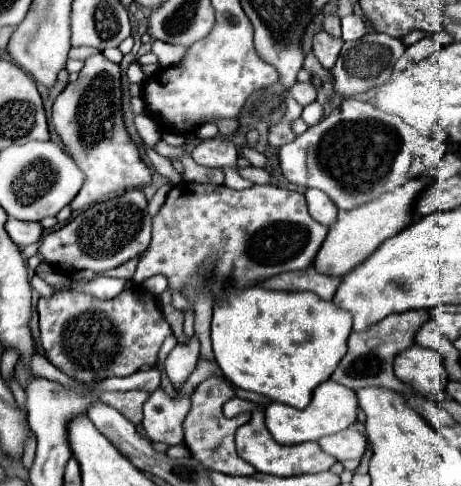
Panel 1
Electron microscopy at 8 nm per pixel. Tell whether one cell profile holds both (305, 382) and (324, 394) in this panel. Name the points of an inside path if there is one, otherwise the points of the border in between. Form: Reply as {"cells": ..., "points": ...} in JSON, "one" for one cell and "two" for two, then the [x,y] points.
{"cells":"two","points":[[270,401],[278,401],[279,403],[295,407],[295,409],[305,409],[311,402],[314,390],[323,381],[331,378]]}

